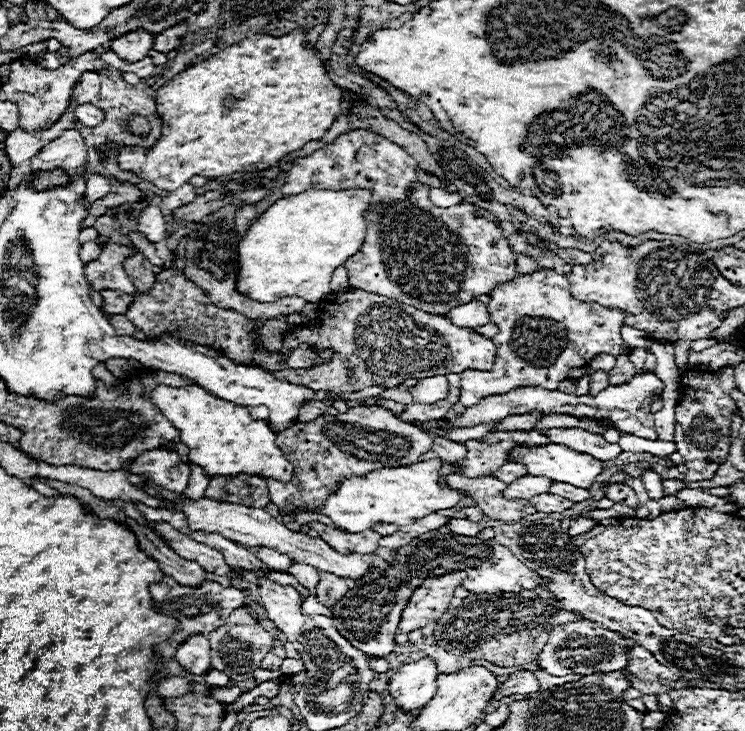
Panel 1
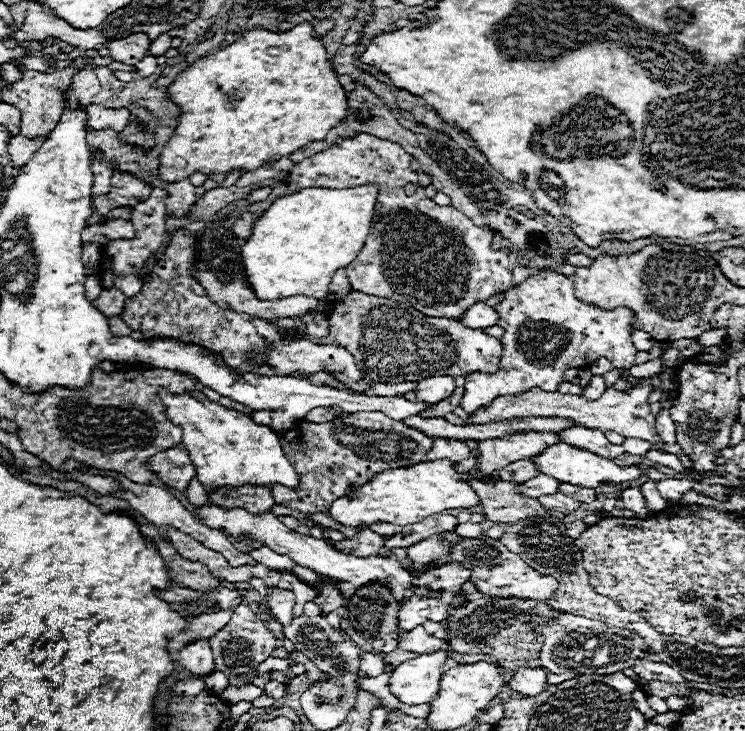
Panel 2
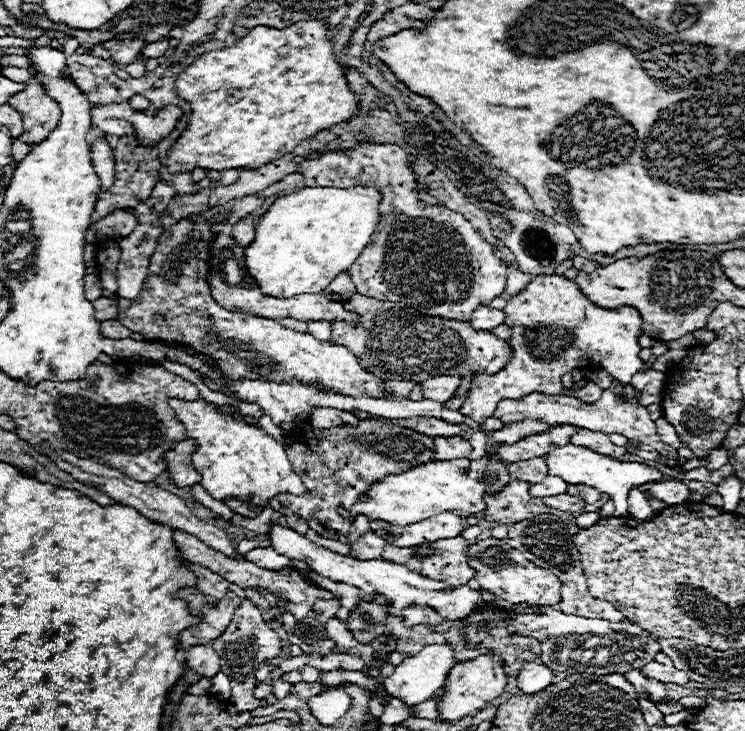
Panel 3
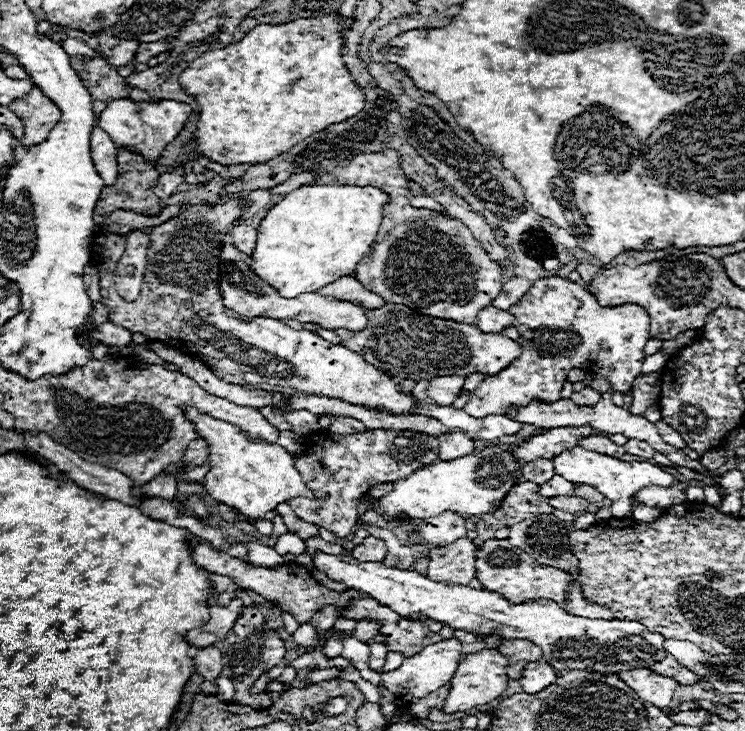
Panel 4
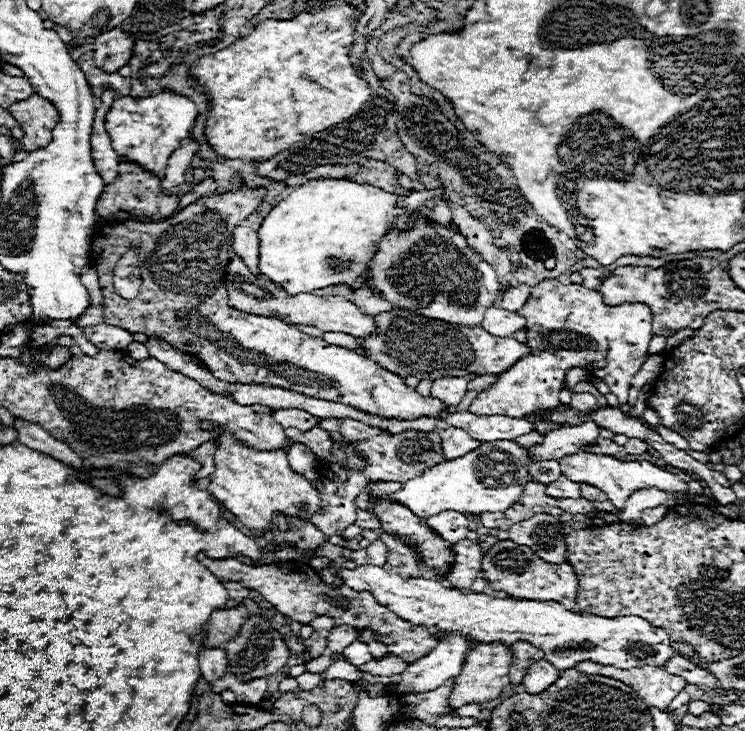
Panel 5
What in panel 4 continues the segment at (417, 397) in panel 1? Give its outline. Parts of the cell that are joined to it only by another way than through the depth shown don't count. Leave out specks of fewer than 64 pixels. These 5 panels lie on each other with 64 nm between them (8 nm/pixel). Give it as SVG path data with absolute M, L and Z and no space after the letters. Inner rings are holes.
M438 376L430 380L428 396L442 406L452 406L452 402L464 390L464 376Z

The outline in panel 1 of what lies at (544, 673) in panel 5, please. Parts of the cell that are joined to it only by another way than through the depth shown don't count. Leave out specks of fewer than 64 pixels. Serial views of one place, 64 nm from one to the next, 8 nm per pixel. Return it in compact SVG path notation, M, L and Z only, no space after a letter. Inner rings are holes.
M520 670L520 672L514 672L508 676L508 680L498 688L494 698L500 700L502 696L510 696L510 694L528 696L528 694L538 694L538 692L540 692L540 682L534 676L534 672Z

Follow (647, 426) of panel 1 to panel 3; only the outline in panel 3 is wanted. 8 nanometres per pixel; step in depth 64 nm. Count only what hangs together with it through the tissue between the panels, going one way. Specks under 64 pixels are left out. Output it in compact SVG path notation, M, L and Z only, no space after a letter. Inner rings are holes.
M604 390L600 400L594 404L584 404L580 400L576 400L574 396L542 396L538 392L530 394L524 400L504 400L498 404L496 412L492 416L498 416L500 420L506 422L516 422L516 420L540 420L546 422L548 426L562 426L562 424L572 424L578 428L586 428L586 430L594 430L594 432L604 432L604 434L622 434L628 440L634 442L644 442L648 446L652 446L658 454L666 456L666 458L674 458L680 464L686 462L684 456L678 454L678 450L674 450L672 446L664 444L660 440L660 436L656 434L656 424L650 420L650 414L646 408L642 408L640 404L636 404L636 398L628 400L628 402L618 402L616 394L612 394L610 390Z

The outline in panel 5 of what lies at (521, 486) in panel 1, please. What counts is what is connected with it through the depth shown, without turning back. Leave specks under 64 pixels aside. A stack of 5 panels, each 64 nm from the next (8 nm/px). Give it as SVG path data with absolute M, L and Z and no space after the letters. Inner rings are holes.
M560 476L556 482L550 482L546 492L548 492L550 496L554 496L554 498L582 498L582 494L580 494L580 484L568 480L566 476Z

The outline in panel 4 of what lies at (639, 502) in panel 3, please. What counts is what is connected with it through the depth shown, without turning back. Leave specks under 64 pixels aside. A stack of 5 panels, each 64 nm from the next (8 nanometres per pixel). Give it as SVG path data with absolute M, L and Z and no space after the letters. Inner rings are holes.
M634 504L634 512L632 512L632 518L638 520L638 522L654 522L662 516L662 508L648 508L648 506L640 506L640 504Z

